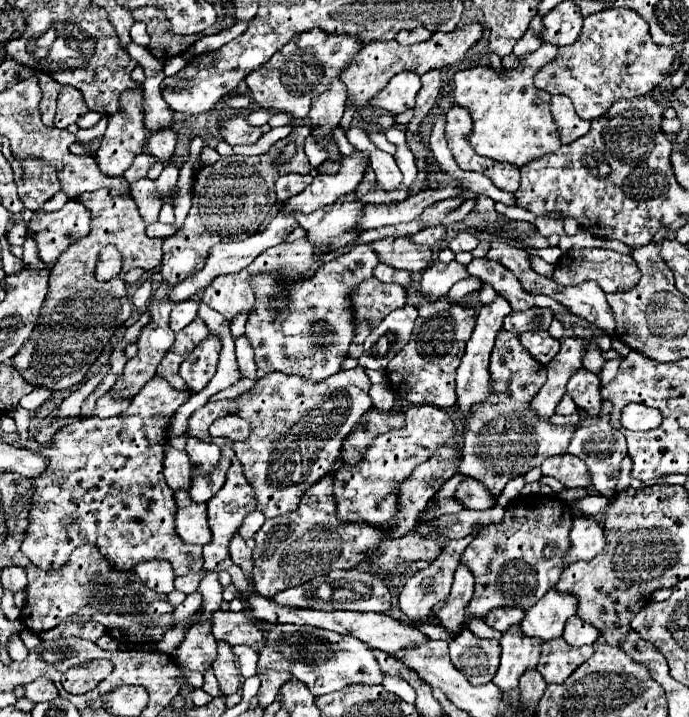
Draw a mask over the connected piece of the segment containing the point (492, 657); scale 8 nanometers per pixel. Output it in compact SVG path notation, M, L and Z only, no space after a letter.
M463 630L451 644L449 656L453 666L465 674L465 678L475 684L487 684L499 666L499 642L497 640L481 640L471 630Z

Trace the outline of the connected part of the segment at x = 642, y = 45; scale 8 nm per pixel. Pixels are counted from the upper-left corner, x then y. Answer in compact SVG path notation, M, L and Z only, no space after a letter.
M607 8L585 20L577 42L559 48L557 58L537 72L535 86L549 94L569 96L581 118L595 120L603 116L615 100L643 96L659 86L671 70L673 58L673 48L651 42L649 24L639 14L631 8Z

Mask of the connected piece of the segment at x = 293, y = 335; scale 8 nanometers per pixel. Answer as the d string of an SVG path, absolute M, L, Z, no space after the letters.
M371 244L353 246L347 254L321 266L321 270L317 270L317 274L313 278L309 278L309 282L301 282L301 286L297 286L297 290L293 290L293 298L289 298L289 310L281 316L281 320L273 318L273 312L271 312L271 300L279 290L281 278L272 274L261 274L261 278L253 278L253 291L257 302L253 314L247 320L245 336L249 338L249 342L255 350L257 370L279 370L283 374L297 374L297 376L305 376L309 382L319 382L319 380L325 380L325 378L333 376L335 372L339 372L343 360L347 358L349 344L351 344L351 340L355 336L355 328L357 328L351 296L363 280L373 276L373 268L377 264L379 264L379 256Z

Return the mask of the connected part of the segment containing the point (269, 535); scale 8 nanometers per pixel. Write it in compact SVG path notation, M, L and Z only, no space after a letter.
M327 474L303 494L299 508L293 514L265 520L255 534L255 542L253 582L255 590L269 598L285 588L309 582L315 576L355 568L365 560L365 550L377 542L377 530L369 530L363 522L353 522L353 526L349 526L335 516L333 474Z

